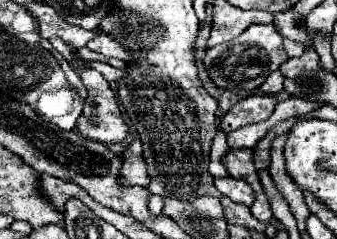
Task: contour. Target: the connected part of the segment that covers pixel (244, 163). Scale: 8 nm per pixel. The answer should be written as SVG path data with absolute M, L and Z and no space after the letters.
M229 148L227 156L223 158L223 164L225 164L229 176L245 180L255 190L255 184L259 184L259 176L257 176L257 170L253 166L253 150L249 150L249 148Z

